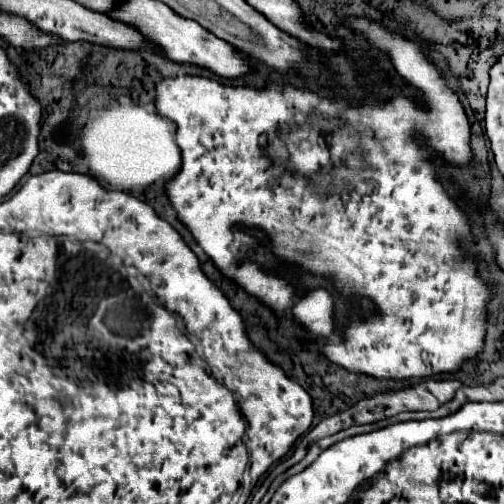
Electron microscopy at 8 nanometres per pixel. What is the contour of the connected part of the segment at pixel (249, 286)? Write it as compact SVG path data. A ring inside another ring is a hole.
M351 19L349 25L355 31L365 33L377 47L389 53L395 71L407 83L423 91L427 109L417 107L417 103L413 103L409 97L380 101L370 94L359 107L359 104L353 106L345 99L319 98L315 93L281 85L271 85L257 91L249 87L225 87L205 77L183 75L165 79L157 85L155 109L159 115L177 123L177 145L181 147L183 155L181 171L173 181L167 183L167 195L181 223L187 225L215 265L251 295L275 309L277 315L283 315L291 305L293 287L273 273L261 273L267 250L281 257L283 263L299 265L301 269L317 275L331 275L341 293L365 295L379 307L381 313L373 319L353 321L345 333L345 339L337 337L319 347L329 361L353 373L367 373L383 379L409 379L449 373L455 371L465 359L481 351L485 337L485 305L487 299L491 299L491 291L475 275L477 263L473 259L461 257L457 243L471 241L469 221L435 177L429 155L436 152L451 165L469 165L469 121L457 95L447 89L435 65L425 61L425 55L417 43L393 35L365 19ZM307 121L309 131L291 131L285 137L287 149L291 153L291 169L297 173L281 173L277 165L271 167L271 159L263 155L263 147L273 145L273 139L287 131L287 127L305 127ZM359 134L360 158L369 163L368 169L359 169ZM339 179L343 179L343 191L339 189L339 195L333 197L335 193L331 193L331 183L339 187ZM239 225L264 233L265 236L256 236L259 242L257 249L241 245L235 239ZM243 252L247 252L251 258L243 258Z

